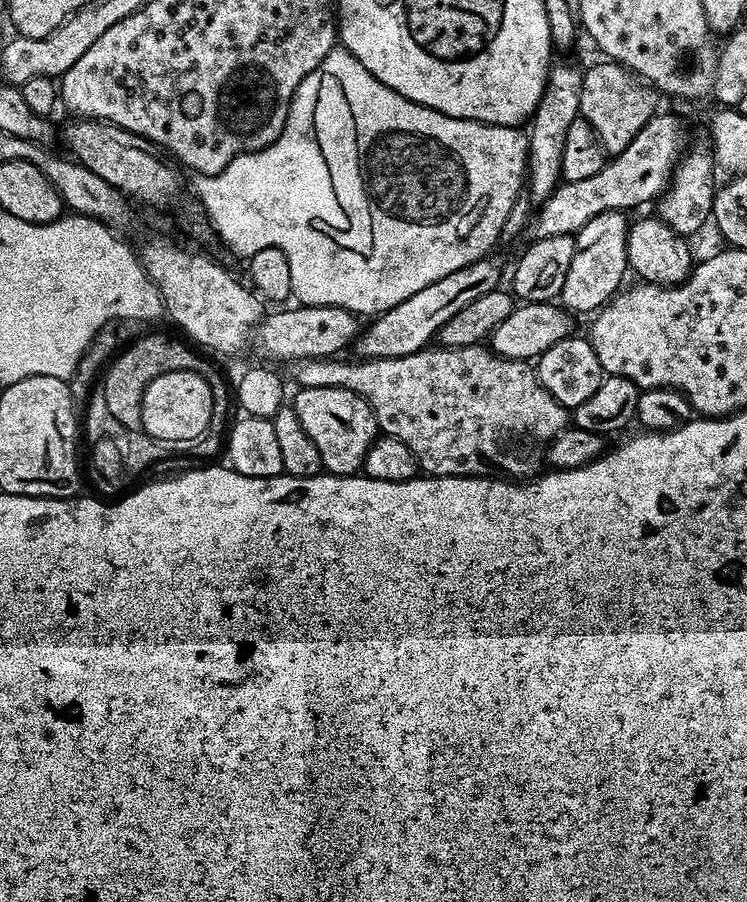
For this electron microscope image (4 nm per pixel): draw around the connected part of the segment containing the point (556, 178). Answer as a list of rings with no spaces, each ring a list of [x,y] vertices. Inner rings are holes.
[[[553,63],[548,70],[548,81],[542,98],[534,110],[528,134],[528,167],[526,169],[526,192],[543,202],[561,183],[562,146],[566,146],[566,134],[570,125],[580,116],[580,91],[582,72],[572,64]]]

